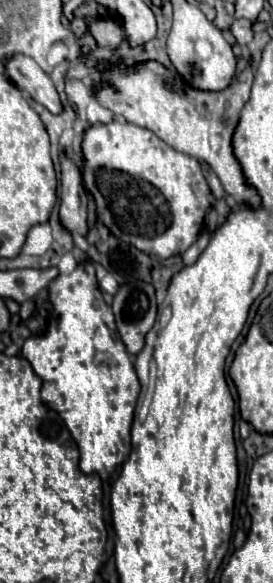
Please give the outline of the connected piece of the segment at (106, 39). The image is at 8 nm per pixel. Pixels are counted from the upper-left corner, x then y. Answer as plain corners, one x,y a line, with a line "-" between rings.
96,20
92,36
98,48
104,50
118,50
122,44
122,28
114,20

